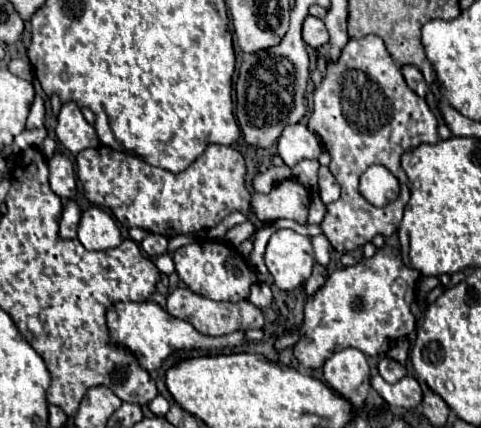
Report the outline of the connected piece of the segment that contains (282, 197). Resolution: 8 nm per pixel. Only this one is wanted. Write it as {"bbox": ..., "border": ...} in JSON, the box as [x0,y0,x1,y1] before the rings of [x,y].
{"bbox":[252,178,310,224],"border":[[[294,178],[280,182],[270,194],[252,194],[252,210],[260,222],[288,218],[306,224],[308,206],[310,198],[306,188]]]}

